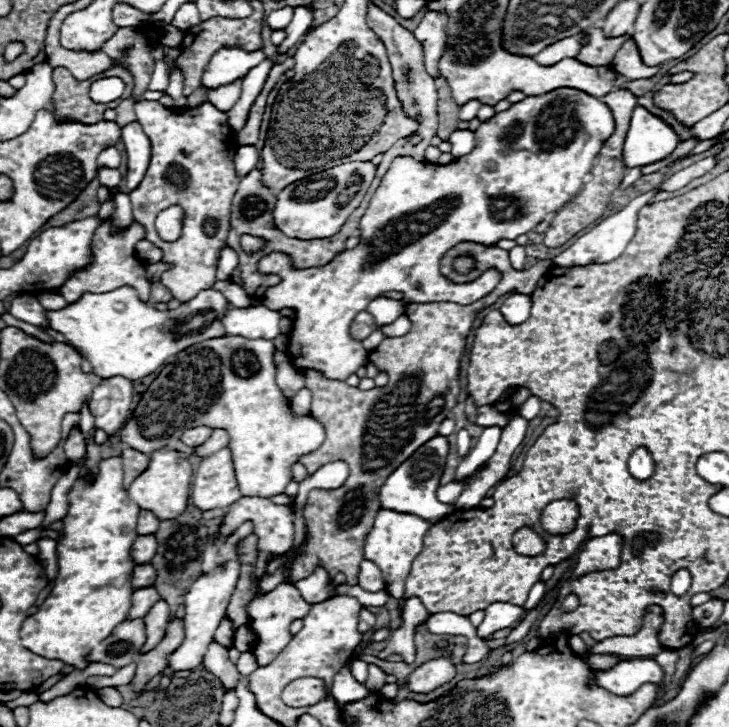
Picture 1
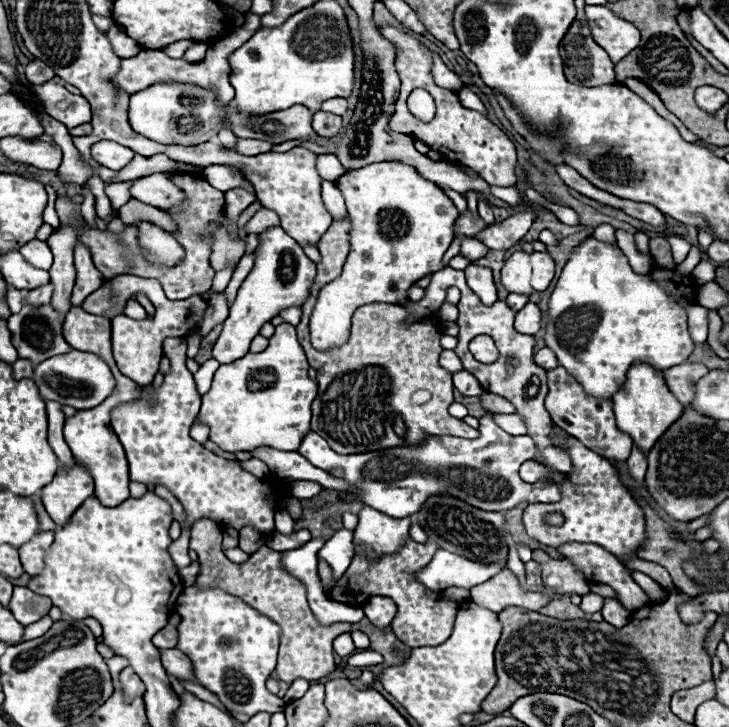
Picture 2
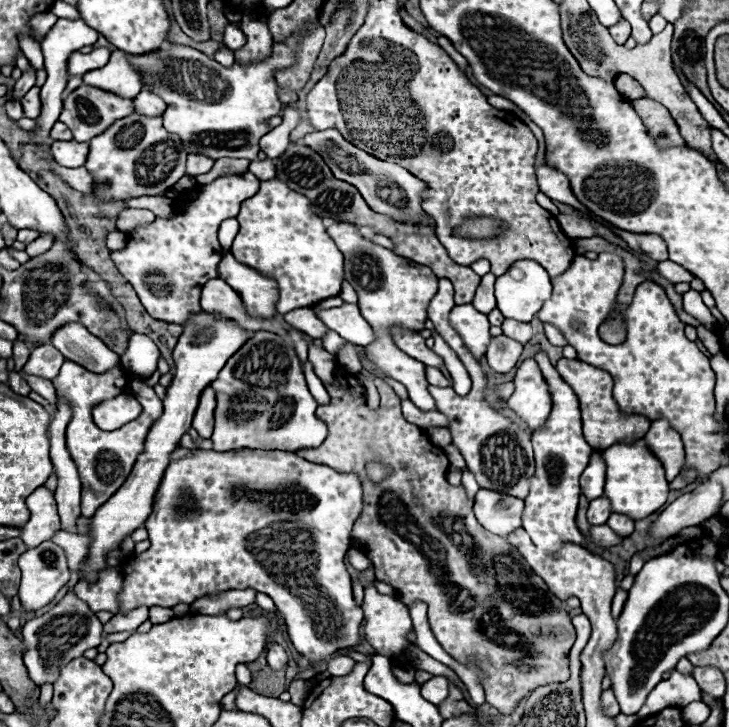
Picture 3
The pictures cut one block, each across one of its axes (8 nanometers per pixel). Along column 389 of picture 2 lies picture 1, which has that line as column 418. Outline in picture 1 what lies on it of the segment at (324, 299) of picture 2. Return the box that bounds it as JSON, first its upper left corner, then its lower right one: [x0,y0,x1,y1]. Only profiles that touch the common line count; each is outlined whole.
[259,88,612,380]

